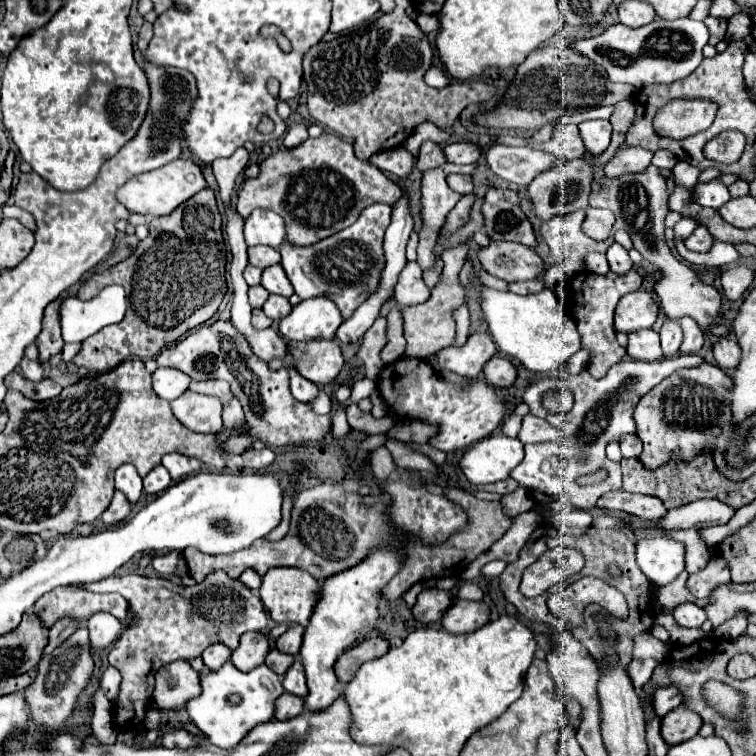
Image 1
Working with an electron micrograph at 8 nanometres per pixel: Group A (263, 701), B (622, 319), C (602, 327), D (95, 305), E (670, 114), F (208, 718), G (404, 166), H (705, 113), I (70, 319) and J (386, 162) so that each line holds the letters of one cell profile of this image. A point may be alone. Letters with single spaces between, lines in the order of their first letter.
A F
B
C
D I
E H
G J

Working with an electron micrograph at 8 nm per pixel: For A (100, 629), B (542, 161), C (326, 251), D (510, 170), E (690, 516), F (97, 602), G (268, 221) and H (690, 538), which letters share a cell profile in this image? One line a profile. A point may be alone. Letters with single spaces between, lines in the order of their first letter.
A
B D
C
E
F
G
H

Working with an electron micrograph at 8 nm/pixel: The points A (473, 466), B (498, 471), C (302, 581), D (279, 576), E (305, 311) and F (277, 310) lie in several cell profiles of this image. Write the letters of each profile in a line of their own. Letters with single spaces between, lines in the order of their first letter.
A B
C D
E
F

